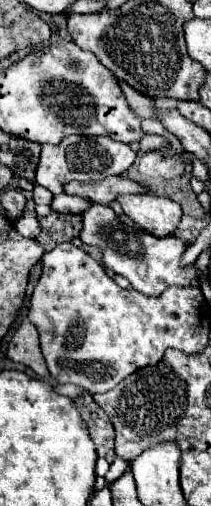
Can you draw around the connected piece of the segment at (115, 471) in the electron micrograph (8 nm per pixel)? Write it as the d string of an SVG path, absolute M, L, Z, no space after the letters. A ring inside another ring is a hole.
M115 458L115 462L111 464L111 468L109 468L109 472L105 474L105 480L107 480L107 484L111 484L111 482L115 482L123 472L127 470L127 462L125 460L121 460L121 458Z

